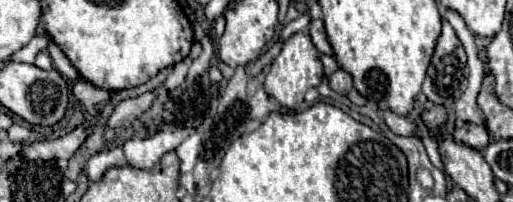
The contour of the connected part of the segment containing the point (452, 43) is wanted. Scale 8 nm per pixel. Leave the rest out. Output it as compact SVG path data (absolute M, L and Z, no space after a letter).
M443 20L441 36L437 38L431 66L423 82L423 94L427 100L443 106L453 106L453 102L467 88L467 56L453 30L453 26Z

